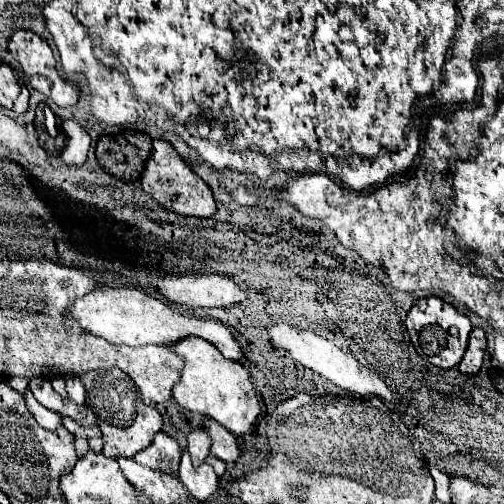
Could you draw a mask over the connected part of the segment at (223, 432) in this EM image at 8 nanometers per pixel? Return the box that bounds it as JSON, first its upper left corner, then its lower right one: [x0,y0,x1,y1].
[204,418,240,462]

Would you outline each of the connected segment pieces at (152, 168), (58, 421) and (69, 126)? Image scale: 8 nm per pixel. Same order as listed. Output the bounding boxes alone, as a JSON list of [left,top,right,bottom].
[[140,140,214,218],[24,390,62,430],[62,120,92,164]]

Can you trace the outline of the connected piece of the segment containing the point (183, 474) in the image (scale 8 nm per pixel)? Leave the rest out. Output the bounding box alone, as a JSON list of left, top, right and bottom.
[180,452,218,502]

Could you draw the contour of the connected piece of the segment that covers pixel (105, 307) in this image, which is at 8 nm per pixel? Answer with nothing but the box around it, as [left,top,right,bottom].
[66,286,244,360]

